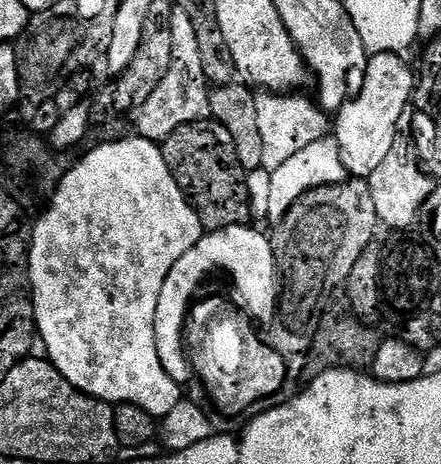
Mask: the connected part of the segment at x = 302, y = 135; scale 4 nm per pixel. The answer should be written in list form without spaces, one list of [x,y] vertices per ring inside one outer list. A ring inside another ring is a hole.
[[[262,90],[257,95],[255,109],[259,120],[259,133],[263,136],[263,168],[273,172],[284,165],[295,153],[302,152],[307,145],[331,135],[331,119],[312,98],[304,99],[301,93],[274,93]]]

